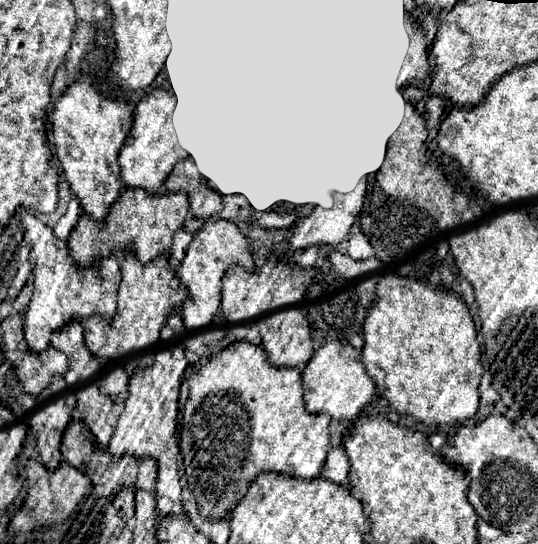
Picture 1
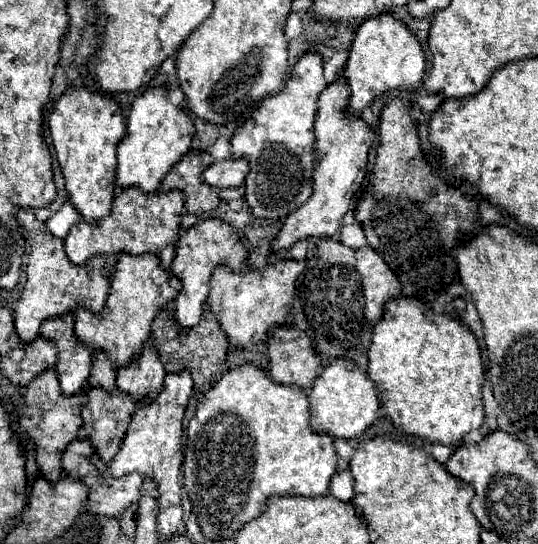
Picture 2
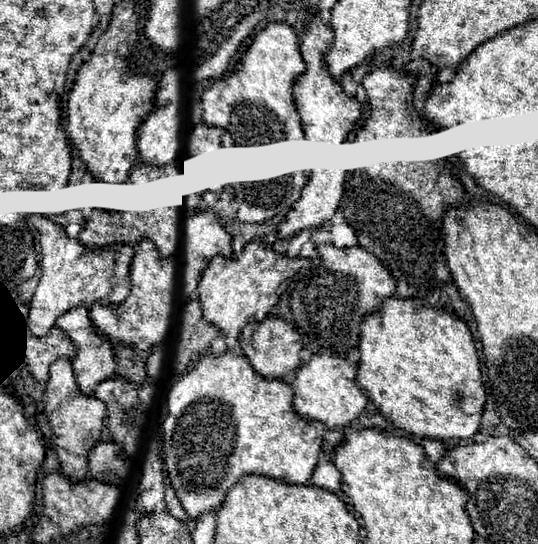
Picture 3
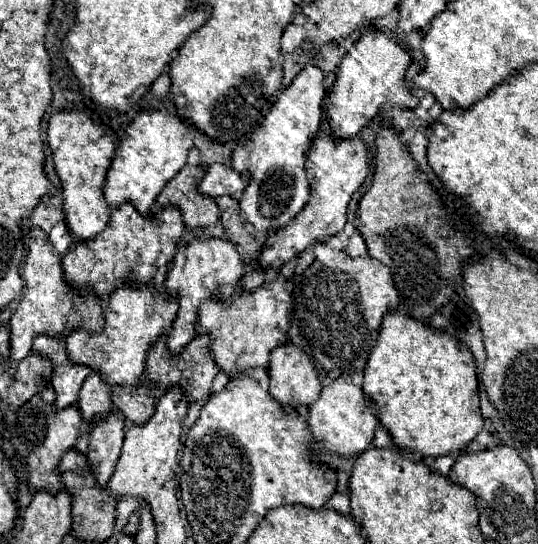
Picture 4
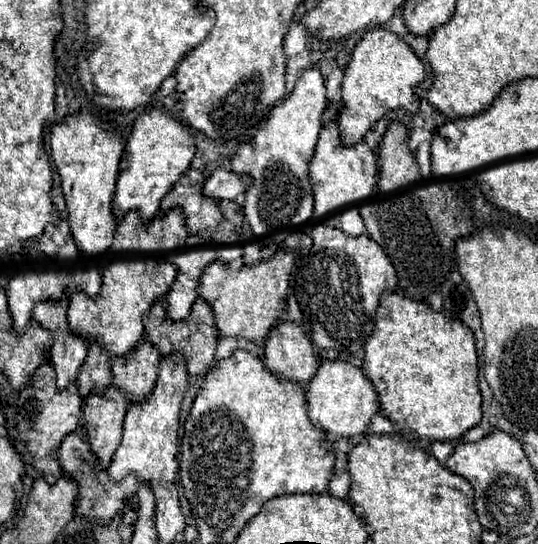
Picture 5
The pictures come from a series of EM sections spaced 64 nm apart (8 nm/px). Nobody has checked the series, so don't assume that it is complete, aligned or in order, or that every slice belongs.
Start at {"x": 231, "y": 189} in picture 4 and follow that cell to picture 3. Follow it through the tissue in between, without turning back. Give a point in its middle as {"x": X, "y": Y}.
{"x": 203, "y": 142}

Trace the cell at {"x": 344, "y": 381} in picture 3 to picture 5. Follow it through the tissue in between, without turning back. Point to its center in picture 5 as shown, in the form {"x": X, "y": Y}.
{"x": 341, "y": 399}

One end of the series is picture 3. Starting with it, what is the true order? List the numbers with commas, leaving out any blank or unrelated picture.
3, 1, 2, 5, 4

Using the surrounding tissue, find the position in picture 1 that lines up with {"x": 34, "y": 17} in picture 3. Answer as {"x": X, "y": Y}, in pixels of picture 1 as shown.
{"x": 19, "y": 28}

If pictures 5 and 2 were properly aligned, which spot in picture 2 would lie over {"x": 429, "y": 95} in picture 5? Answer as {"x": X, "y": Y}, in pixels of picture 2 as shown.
{"x": 427, "y": 81}

